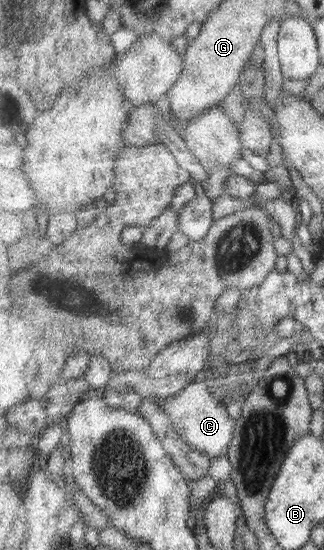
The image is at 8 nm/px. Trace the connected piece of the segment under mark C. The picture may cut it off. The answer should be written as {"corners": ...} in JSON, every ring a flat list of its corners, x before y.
{"corners":[[198,380,192,383,176,398,162,400,161,397,154,397,154,399,172,419,174,429,193,449,208,455,214,460,220,460,222,456,229,453,230,445,235,437,237,421,234,421,228,415,226,403,219,401,213,395,213,391,209,389,205,381]]}

